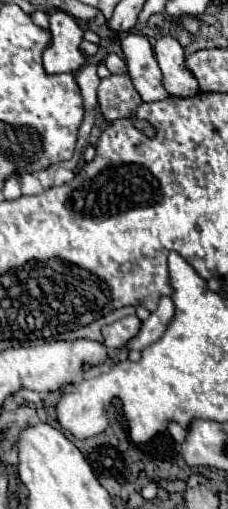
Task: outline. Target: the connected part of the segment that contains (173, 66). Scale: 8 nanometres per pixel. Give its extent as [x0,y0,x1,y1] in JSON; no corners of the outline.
[154,37,200,97]

